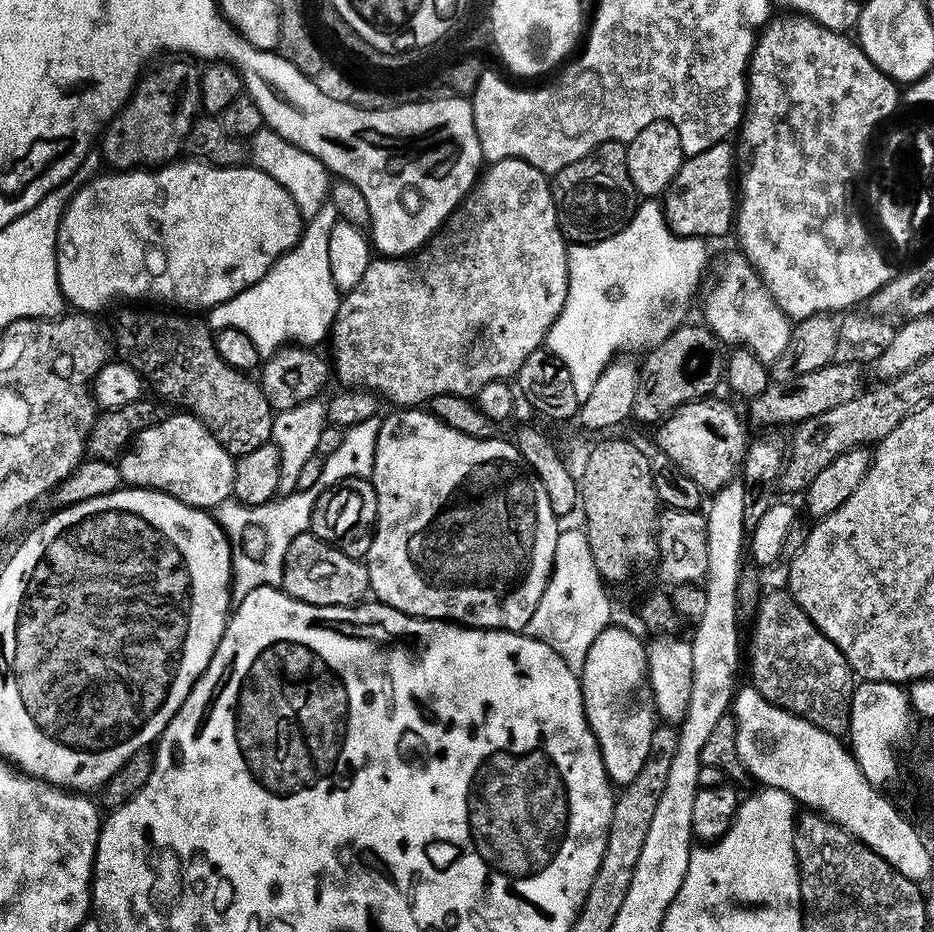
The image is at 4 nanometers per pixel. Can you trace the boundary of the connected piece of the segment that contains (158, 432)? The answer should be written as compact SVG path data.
M176 414L161 419L159 424L145 430L128 445L123 456L119 457L120 479L130 488L150 488L154 492L164 492L178 502L191 508L215 510L234 496L234 474L236 460L225 445L214 438L214 434L202 421L191 414Z

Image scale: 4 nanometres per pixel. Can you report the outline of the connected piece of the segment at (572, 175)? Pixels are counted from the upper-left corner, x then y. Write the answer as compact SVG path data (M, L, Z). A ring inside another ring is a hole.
M612 140L595 148L589 156L555 173L552 197L560 229L564 232L626 230L638 211L638 193L628 169L628 144Z

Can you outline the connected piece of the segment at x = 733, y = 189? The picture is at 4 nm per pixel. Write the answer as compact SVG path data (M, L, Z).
M715 144L710 150L685 159L678 178L674 178L667 190L668 204L663 205L675 236L715 242L731 228L733 231L738 220L738 164L736 168L736 152L730 145Z

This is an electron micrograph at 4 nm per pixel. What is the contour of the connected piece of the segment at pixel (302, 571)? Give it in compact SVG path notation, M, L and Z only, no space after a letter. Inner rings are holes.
M317 536L294 538L286 550L282 591L298 602L319 608L350 608L369 599L371 586L367 563L342 554Z

